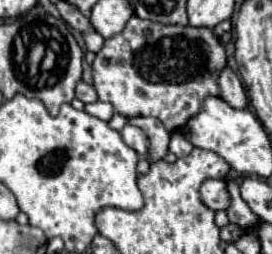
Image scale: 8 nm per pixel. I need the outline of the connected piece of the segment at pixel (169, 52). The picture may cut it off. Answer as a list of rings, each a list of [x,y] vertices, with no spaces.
[[[131,16],[125,30],[105,40],[103,48],[97,52],[93,60],[93,86],[99,94],[99,100],[113,104],[117,114],[123,114],[125,118],[153,116],[161,120],[169,132],[181,132],[187,120],[199,112],[203,98],[219,96],[217,76],[225,64],[227,56],[221,40],[215,38],[209,28],[165,26],[159,22],[143,20],[139,16]]]

